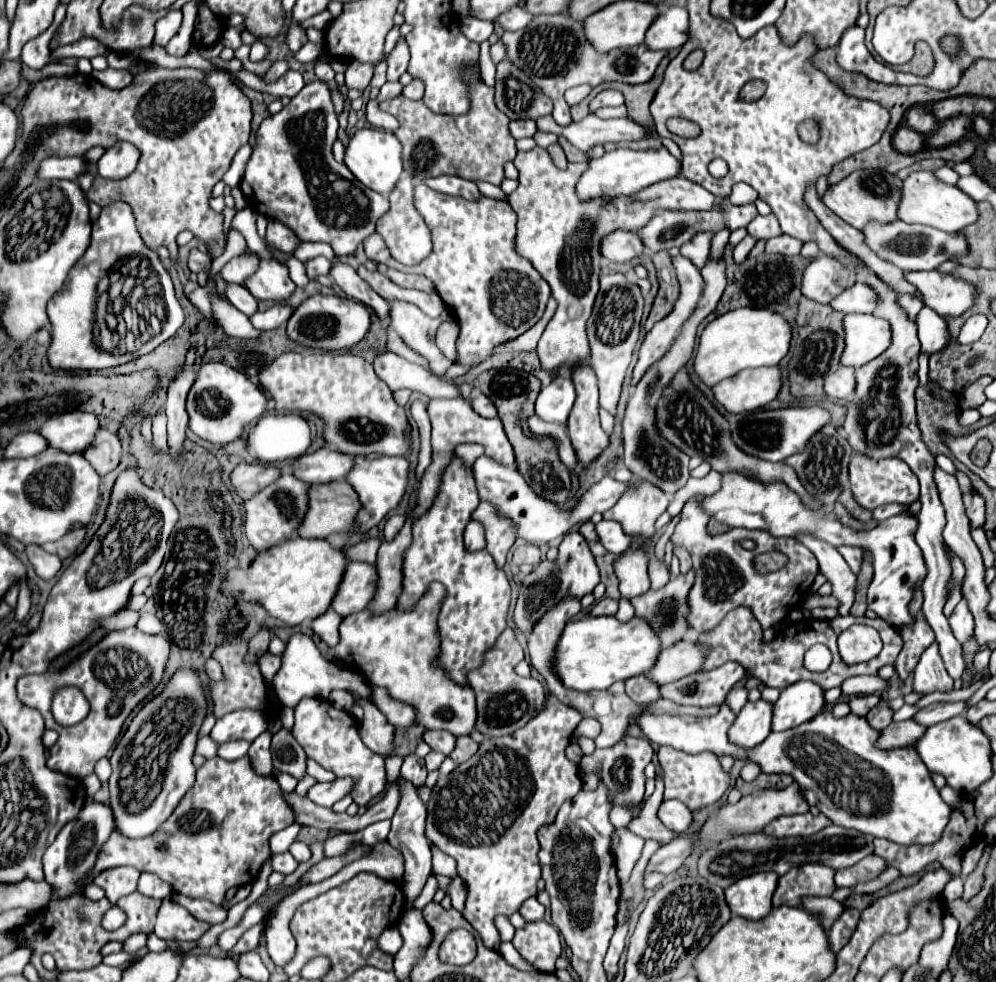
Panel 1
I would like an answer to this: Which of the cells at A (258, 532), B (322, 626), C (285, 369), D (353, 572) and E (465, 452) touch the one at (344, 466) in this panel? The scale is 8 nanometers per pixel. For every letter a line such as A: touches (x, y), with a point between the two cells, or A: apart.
A: touches (299, 478)
B: apart
C: touches (344, 453)
D: apart
E: apart

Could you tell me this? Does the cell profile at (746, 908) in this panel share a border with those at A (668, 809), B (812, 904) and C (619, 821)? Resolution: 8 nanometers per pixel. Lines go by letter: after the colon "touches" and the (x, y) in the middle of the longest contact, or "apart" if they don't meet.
A: apart
B: apart
C: apart

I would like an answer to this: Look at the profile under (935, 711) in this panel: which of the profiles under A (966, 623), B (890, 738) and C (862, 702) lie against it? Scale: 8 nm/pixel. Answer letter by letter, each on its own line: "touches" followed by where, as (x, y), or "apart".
A: apart
B: touches (919, 723)
C: apart

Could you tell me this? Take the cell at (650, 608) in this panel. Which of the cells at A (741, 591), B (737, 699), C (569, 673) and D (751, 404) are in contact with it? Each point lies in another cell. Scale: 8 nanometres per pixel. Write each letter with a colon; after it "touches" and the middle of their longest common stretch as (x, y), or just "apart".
A: touches (686, 601)
B: apart
C: touches (652, 628)
D: apart

